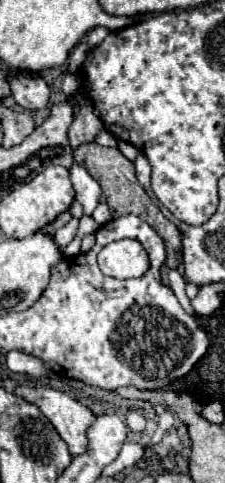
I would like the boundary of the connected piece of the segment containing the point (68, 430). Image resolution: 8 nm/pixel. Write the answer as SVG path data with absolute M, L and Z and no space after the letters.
M18 386L16 394L26 398L28 402L34 402L42 410L42 414L54 424L62 440L68 444L72 456L86 452L88 448L86 430L90 428L92 420L96 420L96 414L88 406L70 398L66 392L54 390L50 386L40 388Z

